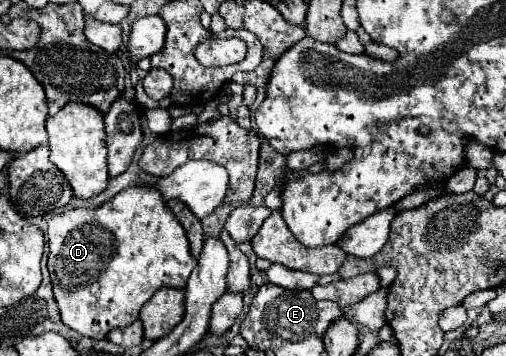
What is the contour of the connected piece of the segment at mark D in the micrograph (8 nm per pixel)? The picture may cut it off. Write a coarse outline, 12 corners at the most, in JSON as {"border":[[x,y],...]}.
{"border":[[147,185],[49,221],[61,321],[129,327],[197,261]]}

